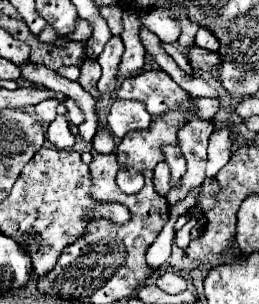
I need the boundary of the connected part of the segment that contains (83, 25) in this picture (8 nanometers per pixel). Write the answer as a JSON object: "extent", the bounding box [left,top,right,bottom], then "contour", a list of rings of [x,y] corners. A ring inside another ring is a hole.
{"extent":[69,18,92,42],"contour":[[[78,18],[78,24],[76,24],[76,32],[70,35],[69,38],[73,41],[86,42],[92,35],[92,28],[86,20],[80,20]]]}

